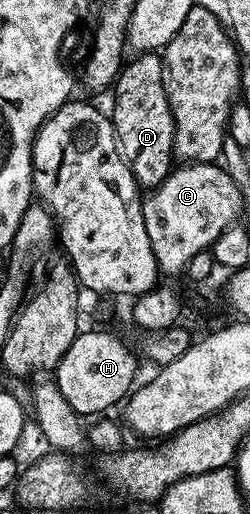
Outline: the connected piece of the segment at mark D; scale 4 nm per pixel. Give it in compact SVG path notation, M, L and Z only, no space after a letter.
M156 52L142 53L124 66L112 86L111 120L120 149L142 190L152 191L166 181L175 165L173 140L175 123L165 90L165 62Z

